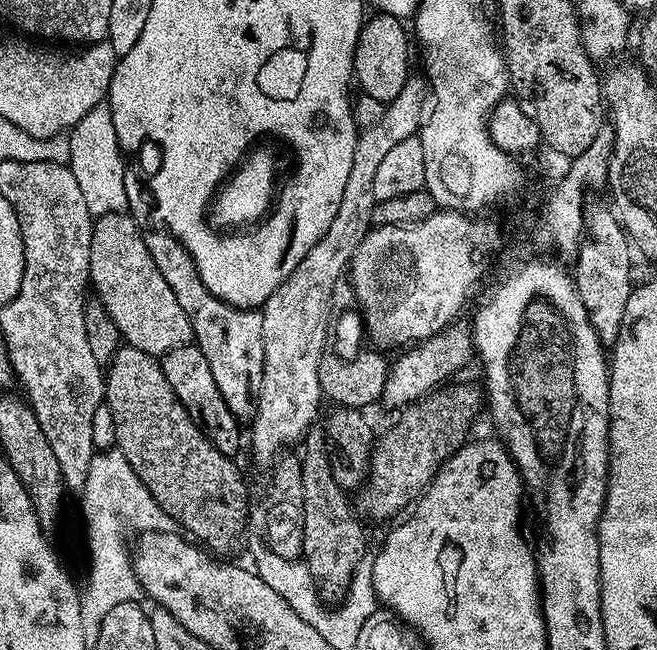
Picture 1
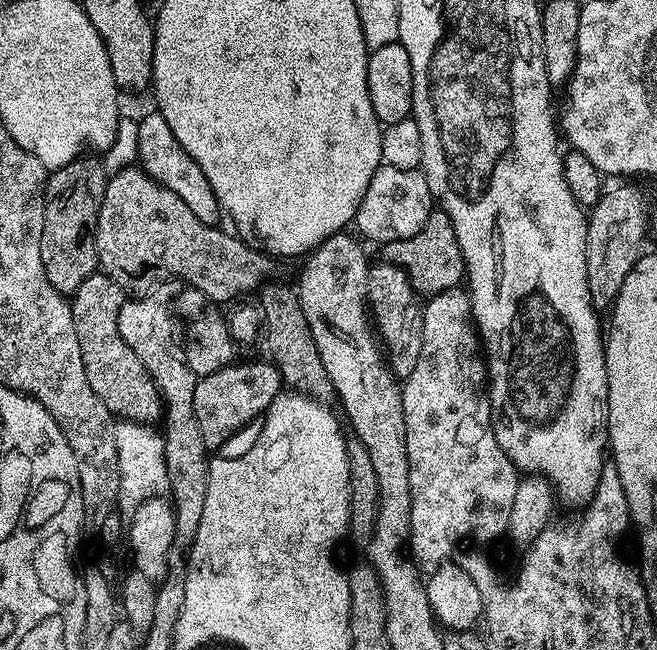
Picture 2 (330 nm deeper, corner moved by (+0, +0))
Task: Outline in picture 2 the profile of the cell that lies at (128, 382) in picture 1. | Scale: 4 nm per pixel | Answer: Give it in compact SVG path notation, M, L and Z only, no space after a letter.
M96 271L78 286L76 292L71 293L74 334L78 334L78 350L82 350L82 366L86 370L90 390L98 394L113 417L151 425L152 420L159 421L162 416L160 391L146 366L142 366L142 358L126 346L118 330L118 310L122 310L125 299L125 289L104 275L103 271Z

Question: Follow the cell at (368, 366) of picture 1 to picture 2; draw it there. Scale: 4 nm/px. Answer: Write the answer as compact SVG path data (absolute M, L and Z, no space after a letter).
M433 210L430 218L426 218L426 226L418 234L385 244L382 252L383 259L404 269L405 274L412 277L412 285L417 292L428 298L437 292L445 292L447 288L457 287L466 276L462 250L458 246L458 238L454 238L454 226L447 214L439 210Z

